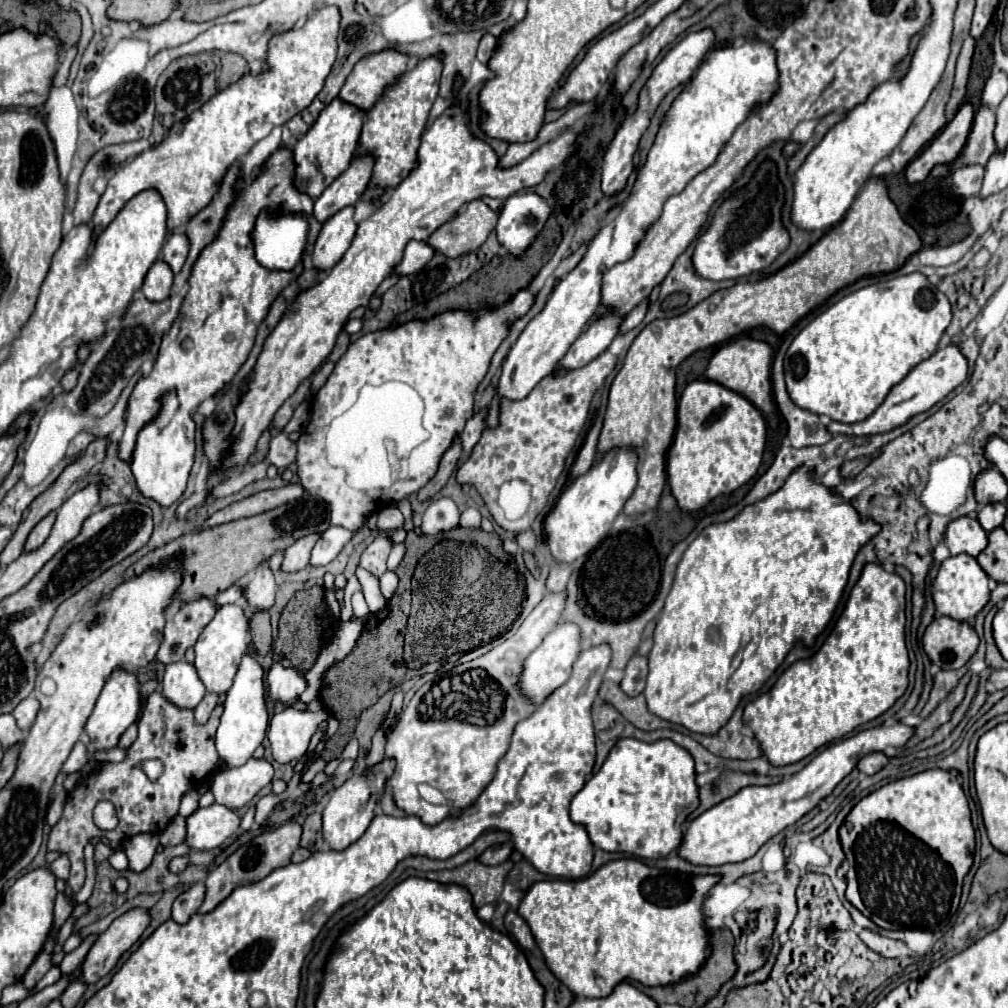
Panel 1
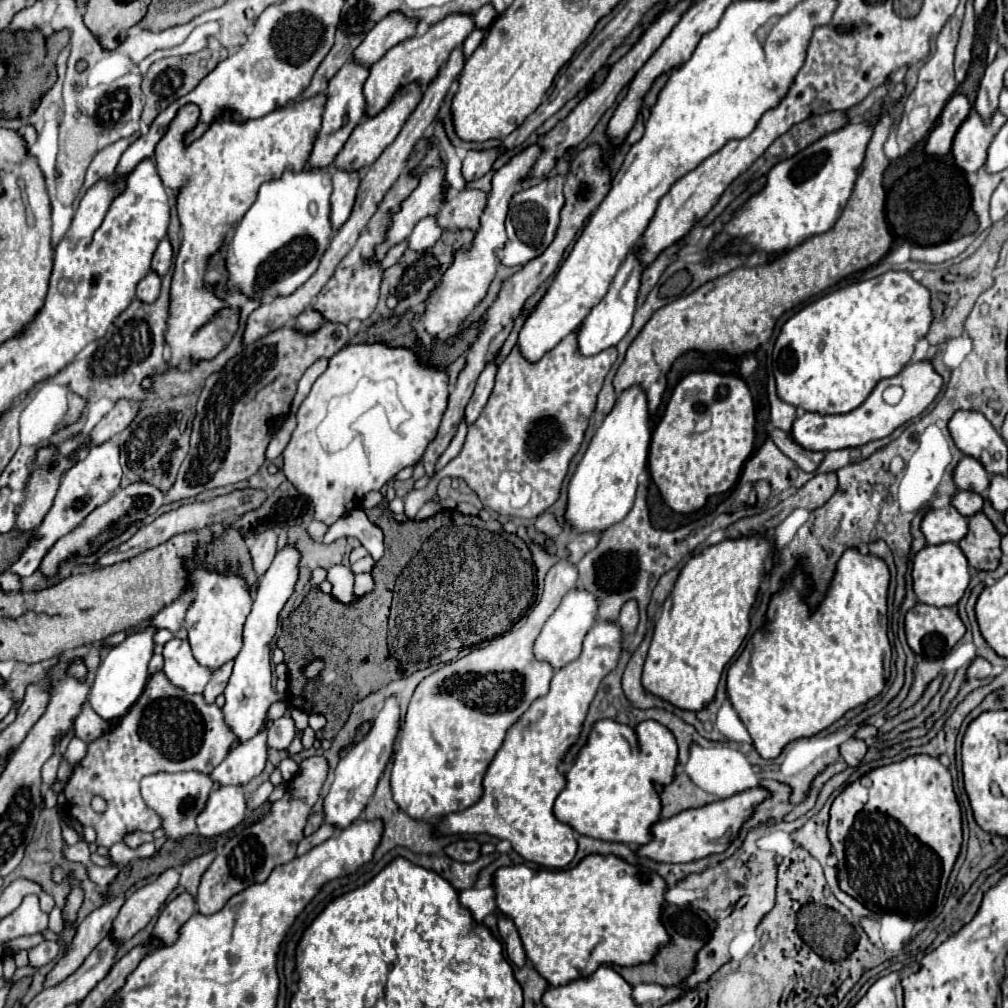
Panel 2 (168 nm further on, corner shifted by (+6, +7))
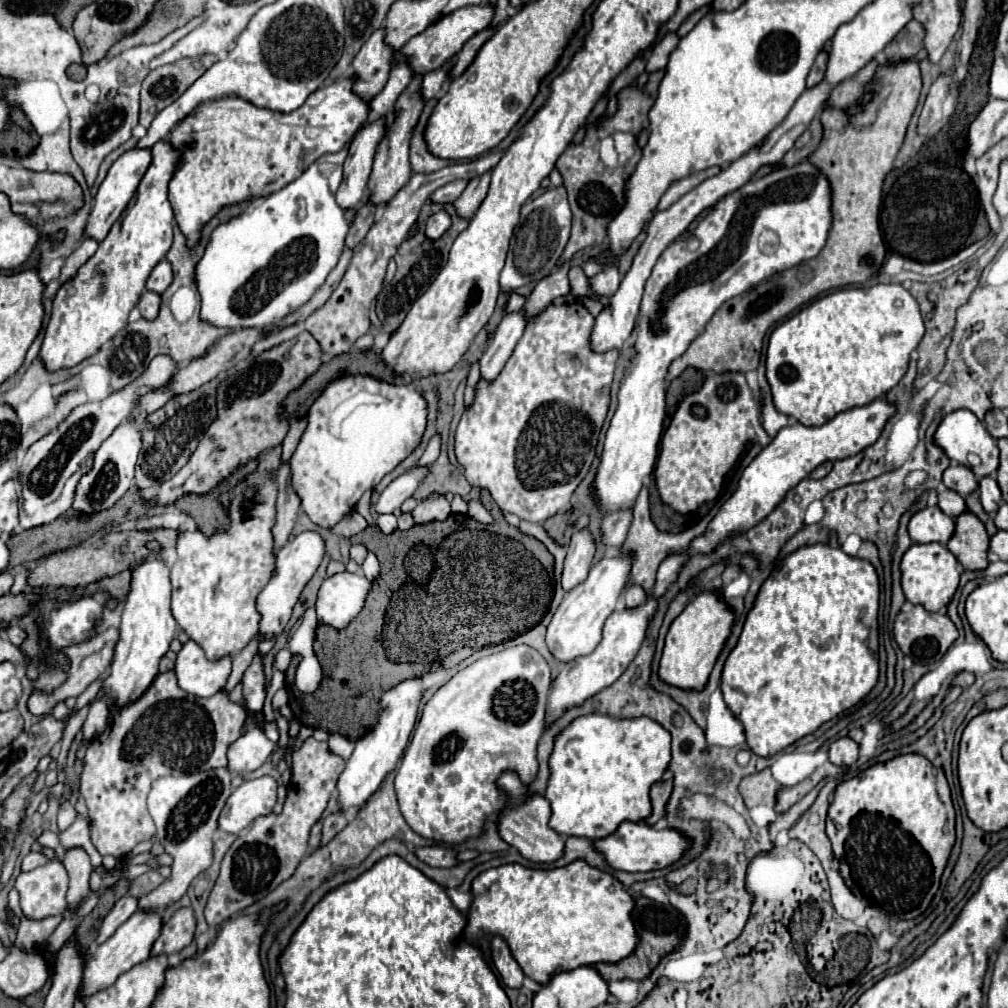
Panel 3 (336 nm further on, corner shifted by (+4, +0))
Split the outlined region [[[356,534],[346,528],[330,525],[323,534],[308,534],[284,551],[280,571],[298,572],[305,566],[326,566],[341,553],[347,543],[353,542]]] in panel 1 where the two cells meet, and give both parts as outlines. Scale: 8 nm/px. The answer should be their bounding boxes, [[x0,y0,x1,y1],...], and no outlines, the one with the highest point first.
[[310,525,356,567],[280,534,318,573]]

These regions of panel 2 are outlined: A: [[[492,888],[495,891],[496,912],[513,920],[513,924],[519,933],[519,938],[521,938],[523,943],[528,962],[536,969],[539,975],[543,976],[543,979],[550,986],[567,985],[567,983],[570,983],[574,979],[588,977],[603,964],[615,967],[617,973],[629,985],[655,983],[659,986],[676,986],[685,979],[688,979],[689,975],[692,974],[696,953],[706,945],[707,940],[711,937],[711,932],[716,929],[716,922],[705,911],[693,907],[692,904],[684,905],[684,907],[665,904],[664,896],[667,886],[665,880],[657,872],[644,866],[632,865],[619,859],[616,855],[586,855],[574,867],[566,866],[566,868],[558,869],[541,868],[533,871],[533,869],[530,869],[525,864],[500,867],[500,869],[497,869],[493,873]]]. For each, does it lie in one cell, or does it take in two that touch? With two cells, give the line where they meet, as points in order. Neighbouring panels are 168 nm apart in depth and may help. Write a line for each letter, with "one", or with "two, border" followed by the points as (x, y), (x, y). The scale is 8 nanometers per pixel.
A: two, border (664, 903), (659, 918), (668, 940), (646, 962), (615, 967)

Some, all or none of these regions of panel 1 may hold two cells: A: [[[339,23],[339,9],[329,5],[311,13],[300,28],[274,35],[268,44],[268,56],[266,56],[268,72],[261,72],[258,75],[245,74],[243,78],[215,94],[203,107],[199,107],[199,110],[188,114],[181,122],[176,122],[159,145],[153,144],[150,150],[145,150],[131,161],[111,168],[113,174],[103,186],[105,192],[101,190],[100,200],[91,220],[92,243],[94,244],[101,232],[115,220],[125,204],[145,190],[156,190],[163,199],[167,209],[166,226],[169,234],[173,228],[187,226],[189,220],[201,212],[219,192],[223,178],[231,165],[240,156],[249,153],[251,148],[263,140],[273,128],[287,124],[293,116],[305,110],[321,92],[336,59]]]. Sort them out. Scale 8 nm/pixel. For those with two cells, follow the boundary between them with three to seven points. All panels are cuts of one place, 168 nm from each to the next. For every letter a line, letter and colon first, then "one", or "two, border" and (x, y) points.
A: one

